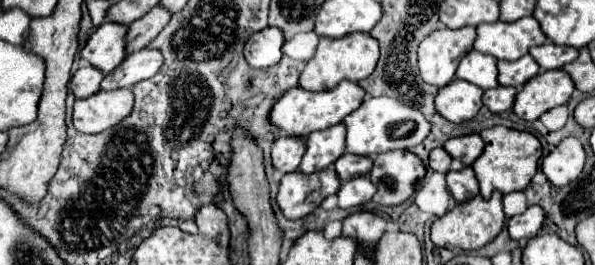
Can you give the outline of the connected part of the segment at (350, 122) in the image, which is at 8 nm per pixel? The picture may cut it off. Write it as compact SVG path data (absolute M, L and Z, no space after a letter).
M365 98L363 104L353 110L343 122L347 128L347 152L369 158L389 150L407 150L407 144L421 144L429 134L429 122L421 116L421 112L393 98Z

